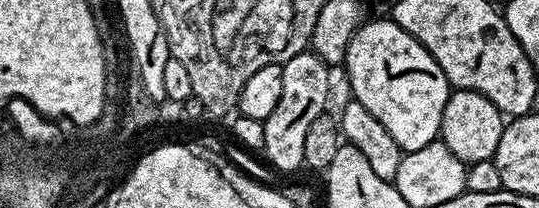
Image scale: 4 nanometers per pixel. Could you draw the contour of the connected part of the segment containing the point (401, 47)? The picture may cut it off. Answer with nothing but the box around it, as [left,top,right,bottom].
[346,17,452,150]

